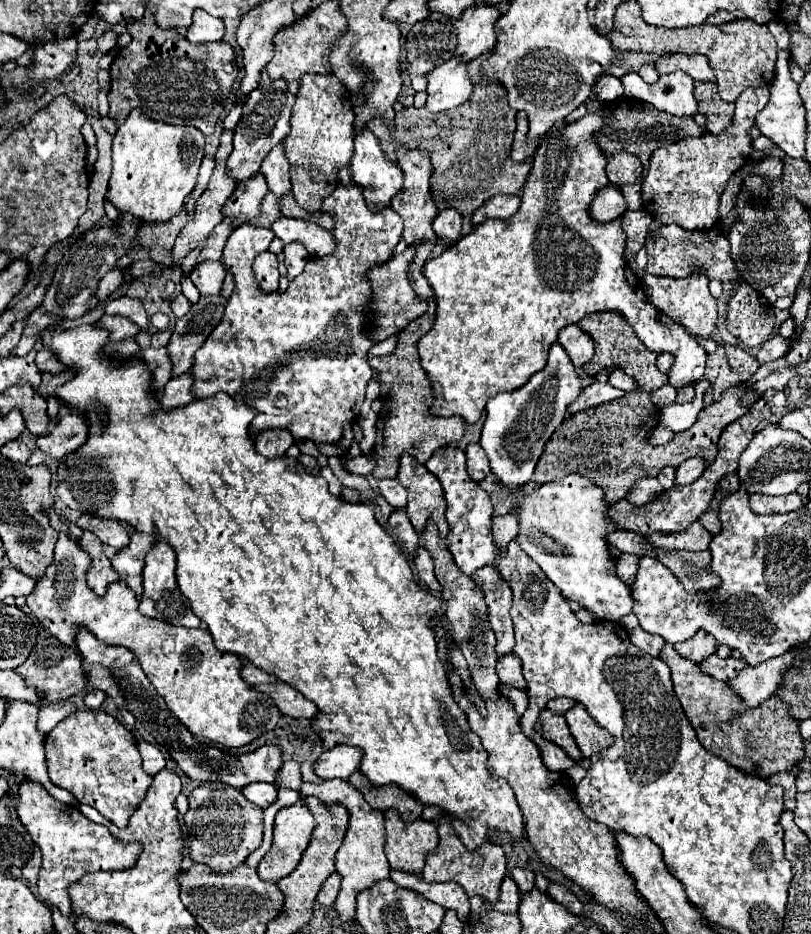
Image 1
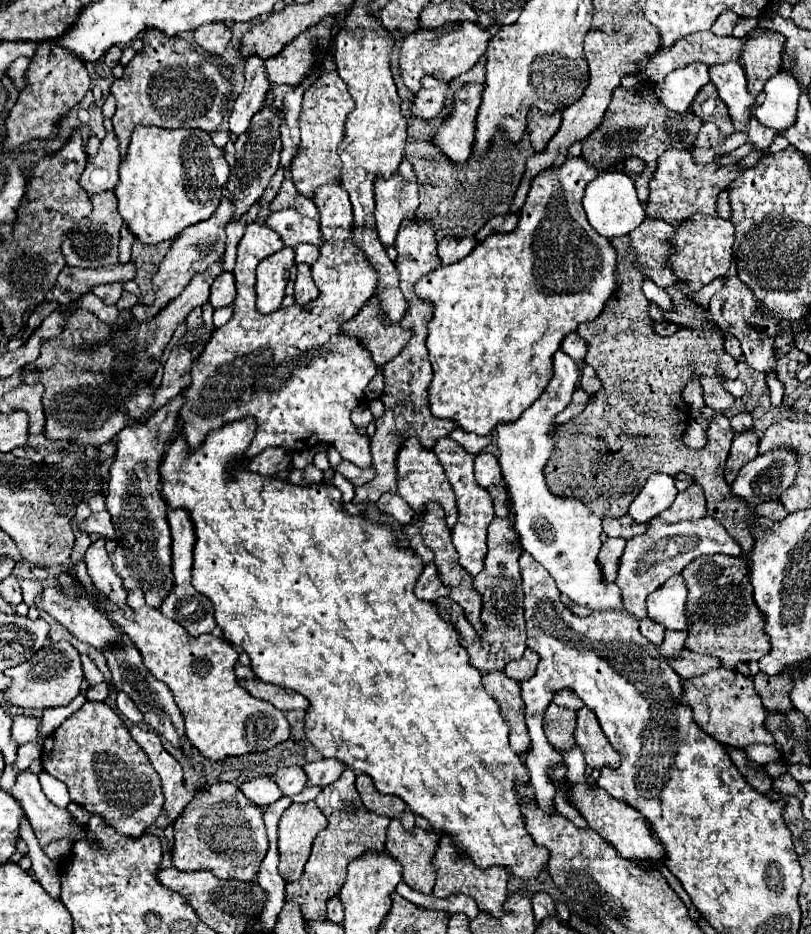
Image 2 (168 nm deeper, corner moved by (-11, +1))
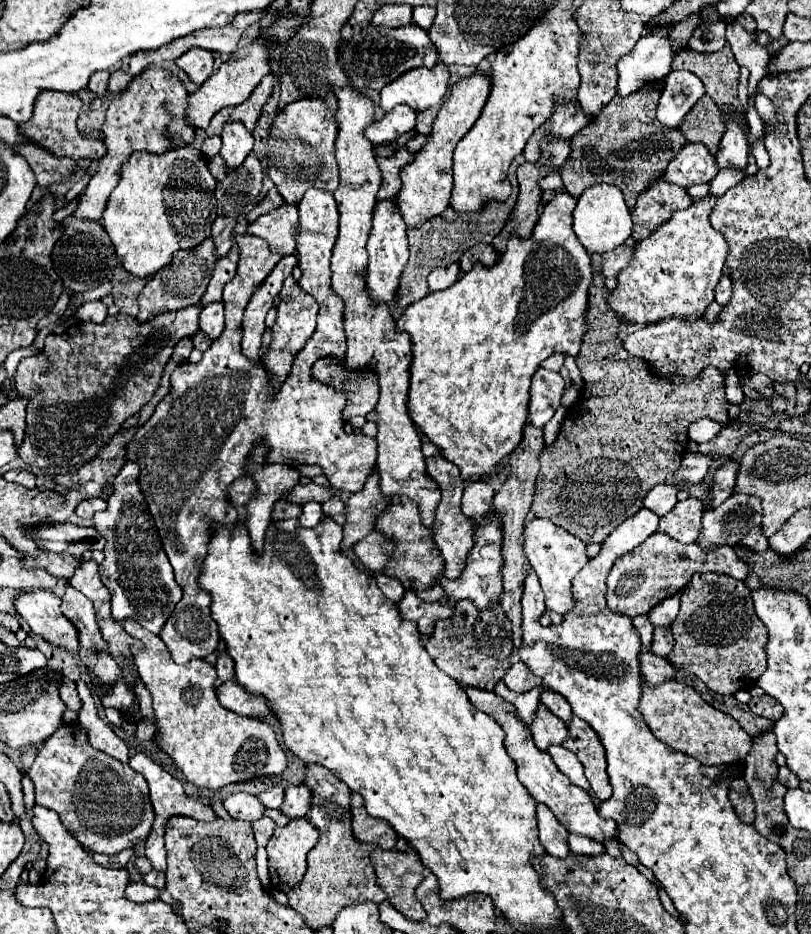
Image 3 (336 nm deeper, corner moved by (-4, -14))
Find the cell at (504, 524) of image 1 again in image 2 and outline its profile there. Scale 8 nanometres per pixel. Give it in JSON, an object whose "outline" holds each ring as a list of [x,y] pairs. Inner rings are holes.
{"outline":[[[494,518],[488,526],[488,556],[484,570],[474,578],[474,588],[484,598],[482,620],[486,624],[486,632],[478,634],[478,638],[470,638],[470,634],[462,634],[462,644],[470,654],[470,664],[478,670],[502,670],[504,664],[512,660],[520,660],[526,650],[526,628],[522,618],[522,580],[518,558],[523,550],[520,546],[518,532],[514,530],[508,518]]]}

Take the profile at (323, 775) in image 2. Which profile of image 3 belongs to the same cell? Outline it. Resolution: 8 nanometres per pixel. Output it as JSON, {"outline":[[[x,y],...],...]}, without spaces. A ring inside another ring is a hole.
{"outline":[[[289,785],[285,789],[285,799],[283,799],[283,805],[279,807],[279,811],[283,815],[287,815],[289,819],[299,819],[309,811],[309,803],[311,803],[309,787]]]}

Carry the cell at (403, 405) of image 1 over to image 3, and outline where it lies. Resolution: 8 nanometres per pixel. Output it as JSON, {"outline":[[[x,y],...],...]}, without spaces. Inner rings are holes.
{"outline":[[[371,473],[363,491],[351,495],[345,501],[345,525],[343,525],[343,541],[341,551],[347,551],[357,541],[367,537],[373,531],[373,519],[379,513],[379,507],[385,507],[383,493],[379,491],[379,477]]]}

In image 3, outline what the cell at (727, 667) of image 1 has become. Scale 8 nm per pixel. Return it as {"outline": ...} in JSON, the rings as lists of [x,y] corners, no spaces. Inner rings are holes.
{"outline":[[[641,651],[639,653],[639,665],[641,665],[643,681],[647,685],[659,685],[659,683],[675,677],[675,667],[667,659],[657,657],[651,651],[645,651],[645,653]]]}

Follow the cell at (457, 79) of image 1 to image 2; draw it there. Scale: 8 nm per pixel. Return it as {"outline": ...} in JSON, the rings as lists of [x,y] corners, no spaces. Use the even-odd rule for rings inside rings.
{"outline":[[[424,76],[422,78],[422,90],[416,92],[414,98],[414,114],[422,116],[422,118],[436,118],[442,108],[444,108],[444,100],[448,96],[450,90],[450,82],[448,80],[438,80],[436,76]]]}

